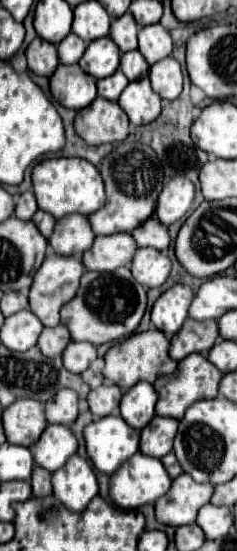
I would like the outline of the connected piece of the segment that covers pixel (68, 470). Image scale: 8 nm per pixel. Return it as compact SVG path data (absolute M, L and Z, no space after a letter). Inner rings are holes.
M78 454L52 474L54 496L74 512L82 512L98 494L98 482L92 466Z

